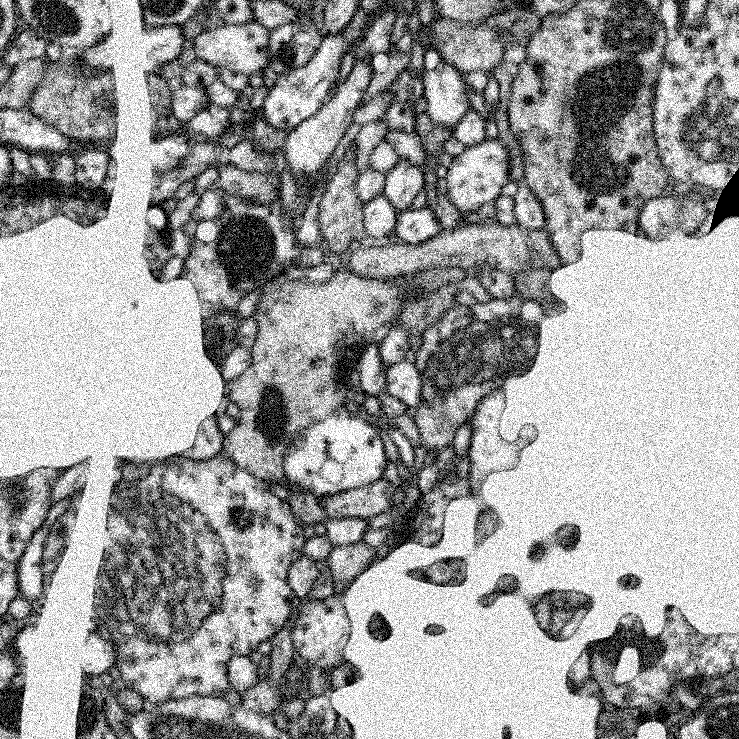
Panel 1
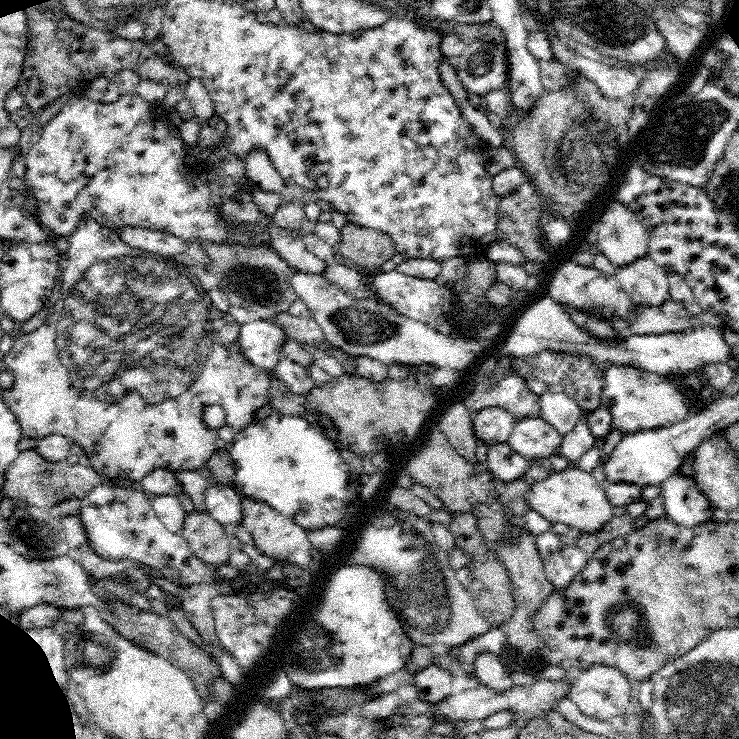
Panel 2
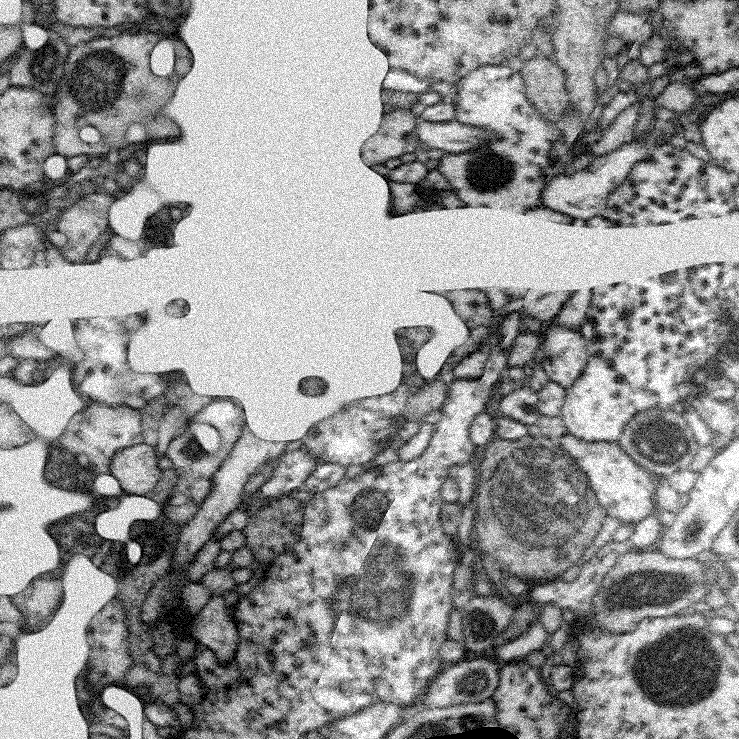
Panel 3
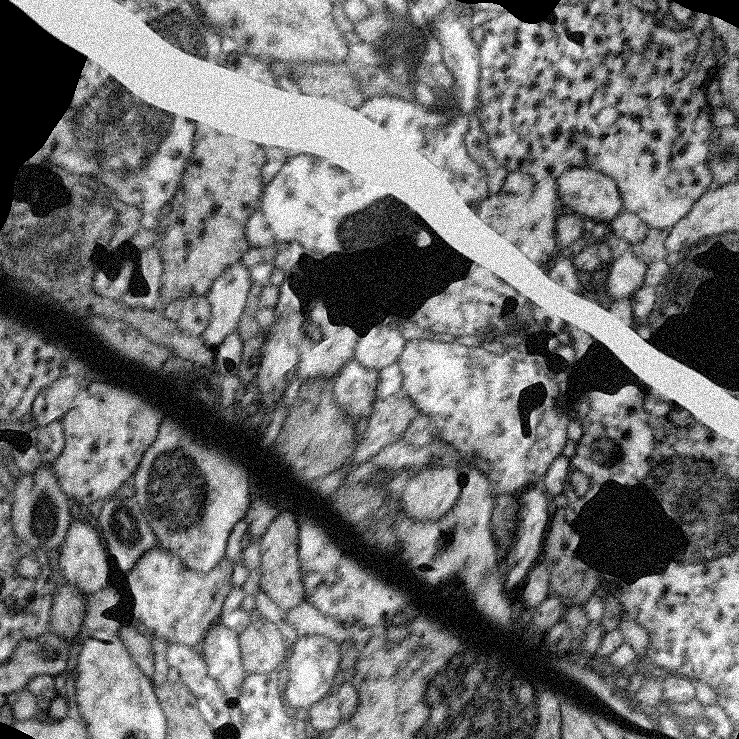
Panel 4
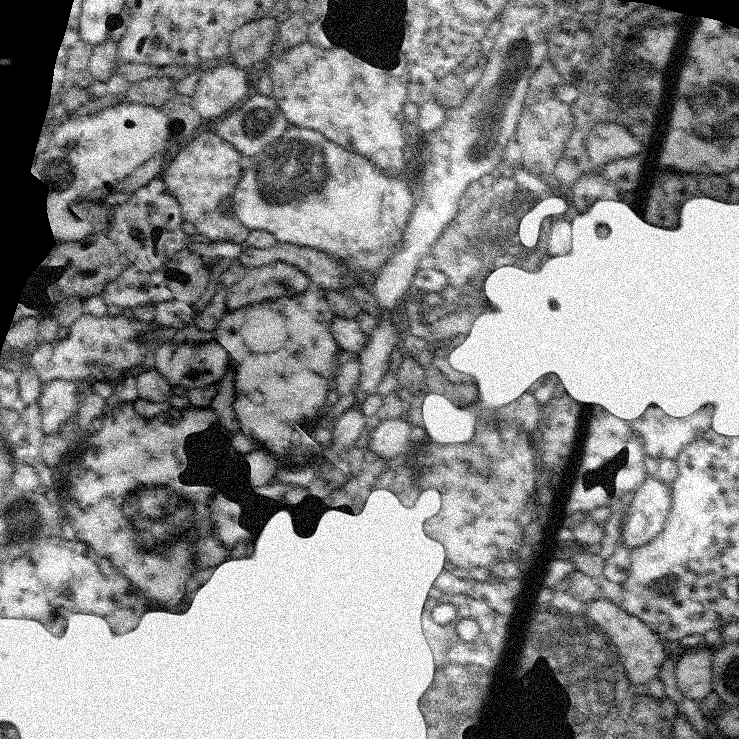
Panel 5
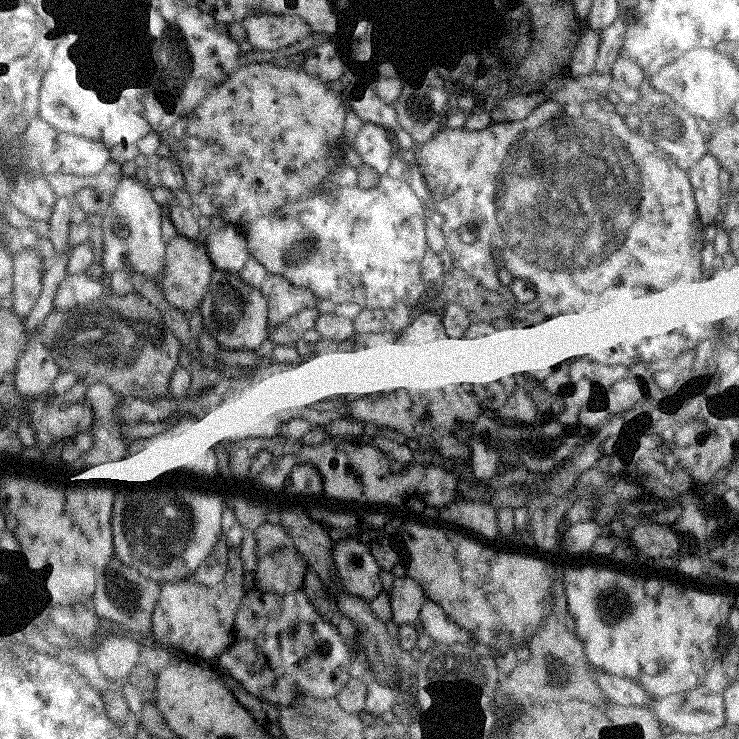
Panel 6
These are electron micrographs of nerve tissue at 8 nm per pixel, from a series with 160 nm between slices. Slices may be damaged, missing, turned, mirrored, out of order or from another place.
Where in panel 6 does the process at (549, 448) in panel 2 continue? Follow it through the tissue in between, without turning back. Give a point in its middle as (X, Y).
(227, 246)

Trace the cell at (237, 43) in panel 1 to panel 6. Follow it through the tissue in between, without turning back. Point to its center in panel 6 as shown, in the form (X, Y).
(265, 31)

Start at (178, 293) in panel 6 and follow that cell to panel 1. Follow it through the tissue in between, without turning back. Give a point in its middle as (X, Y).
(477, 176)

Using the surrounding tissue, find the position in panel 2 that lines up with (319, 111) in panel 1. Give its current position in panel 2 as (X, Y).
(588, 325)

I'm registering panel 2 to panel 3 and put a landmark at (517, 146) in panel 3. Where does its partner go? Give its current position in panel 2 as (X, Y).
(682, 441)

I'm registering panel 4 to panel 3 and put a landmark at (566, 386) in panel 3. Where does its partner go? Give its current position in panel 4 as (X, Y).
(633, 217)

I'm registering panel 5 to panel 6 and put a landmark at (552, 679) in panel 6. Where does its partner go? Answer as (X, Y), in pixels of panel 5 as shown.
(28, 498)

